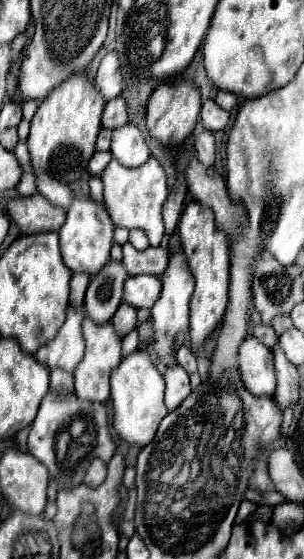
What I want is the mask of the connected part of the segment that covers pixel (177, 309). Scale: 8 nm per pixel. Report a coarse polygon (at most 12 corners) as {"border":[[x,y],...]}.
{"border":[[180,247],[170,251],[152,307],[154,349],[174,365],[174,337],[188,329],[194,277]]}

